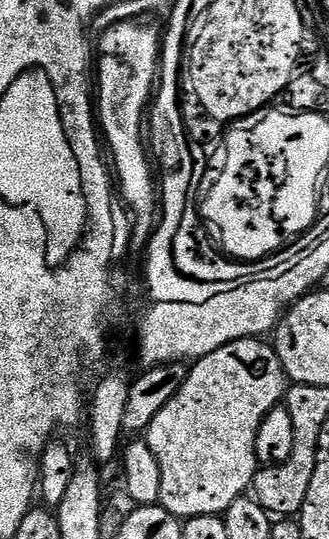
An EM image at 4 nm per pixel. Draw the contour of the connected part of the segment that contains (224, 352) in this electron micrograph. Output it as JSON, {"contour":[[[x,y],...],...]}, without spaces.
{"contour":[[[260,337],[240,338],[188,367],[185,381],[173,399],[151,420],[147,441],[155,460],[159,460],[161,500],[159,505],[177,518],[224,515],[225,510],[252,487],[259,469],[255,456],[255,436],[267,412],[285,397],[287,379],[276,350]]]}

